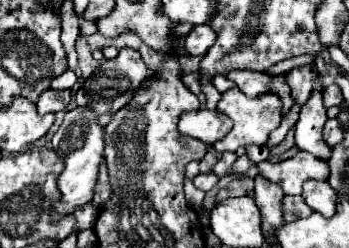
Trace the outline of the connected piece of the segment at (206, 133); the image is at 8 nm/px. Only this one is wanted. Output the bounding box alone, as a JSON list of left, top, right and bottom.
[178,109,232,145]

